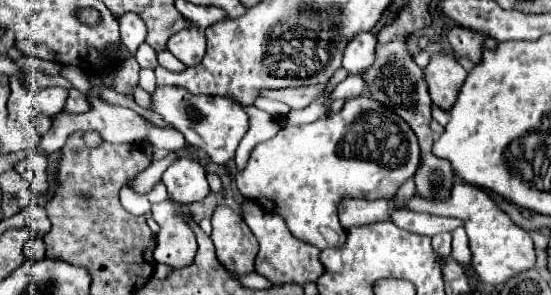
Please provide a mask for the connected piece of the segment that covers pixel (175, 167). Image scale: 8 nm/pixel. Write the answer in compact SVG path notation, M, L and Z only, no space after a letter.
M175 160L163 174L163 184L169 198L191 204L203 200L209 194L209 184L205 178L205 168L195 160Z

